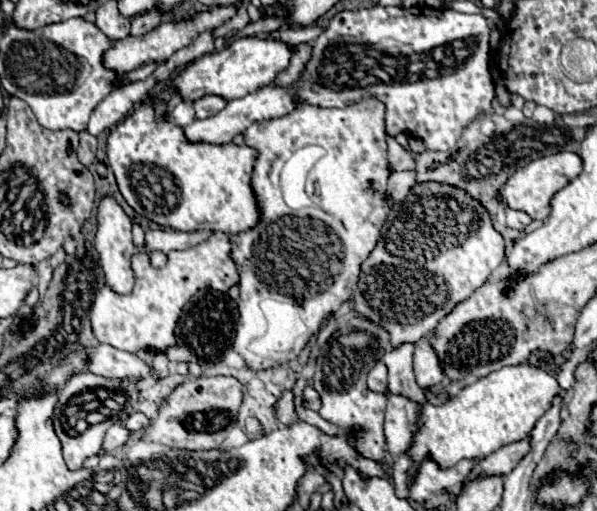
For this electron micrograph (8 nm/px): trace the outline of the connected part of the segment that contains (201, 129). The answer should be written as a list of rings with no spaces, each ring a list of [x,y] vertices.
[[[372,6],[372,8],[364,8],[364,10],[356,10],[356,12],[340,12],[336,14],[332,20],[330,20],[330,26],[322,32],[322,36],[314,42],[312,46],[312,58],[310,62],[306,64],[304,72],[300,74],[298,82],[294,82],[292,86],[276,86],[276,84],[270,84],[270,86],[264,86],[260,90],[256,90],[254,94],[248,94],[244,98],[236,98],[236,100],[230,100],[226,104],[224,110],[220,110],[216,116],[210,116],[210,118],[204,118],[204,120],[194,120],[190,126],[184,128],[186,132],[186,138],[190,142],[210,142],[210,144],[226,144],[226,142],[232,142],[232,138],[236,134],[242,134],[246,130],[246,126],[250,126],[252,122],[264,122],[264,120],[270,120],[270,118],[282,118],[286,114],[290,114],[294,108],[302,104],[314,104],[314,106],[322,106],[322,108],[342,108],[342,106],[348,106],[352,102],[358,102],[362,98],[368,98],[368,96],[374,96],[378,98],[384,106],[386,106],[386,134],[388,136],[398,136],[398,134],[410,134],[414,138],[420,138],[428,150],[450,150],[456,146],[456,140],[460,138],[462,130],[480,114],[488,112],[490,106],[492,106],[492,100],[494,100],[494,84],[492,84],[492,76],[490,76],[490,66],[488,66],[488,52],[490,52],[490,26],[486,22],[486,18],[482,14],[460,14],[460,12],[454,12],[454,10],[448,10],[448,8],[430,8],[430,6],[414,6],[410,10],[406,8],[392,8],[392,6]]]

